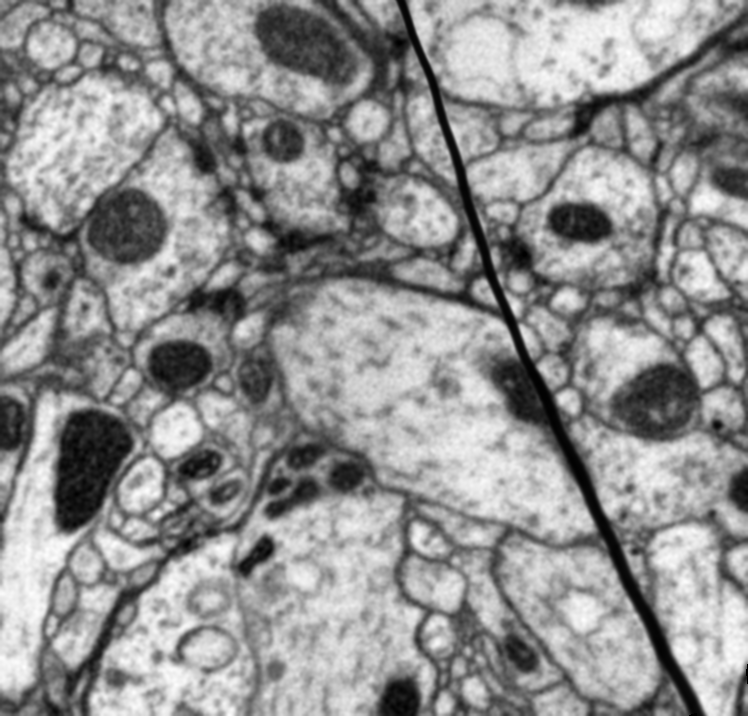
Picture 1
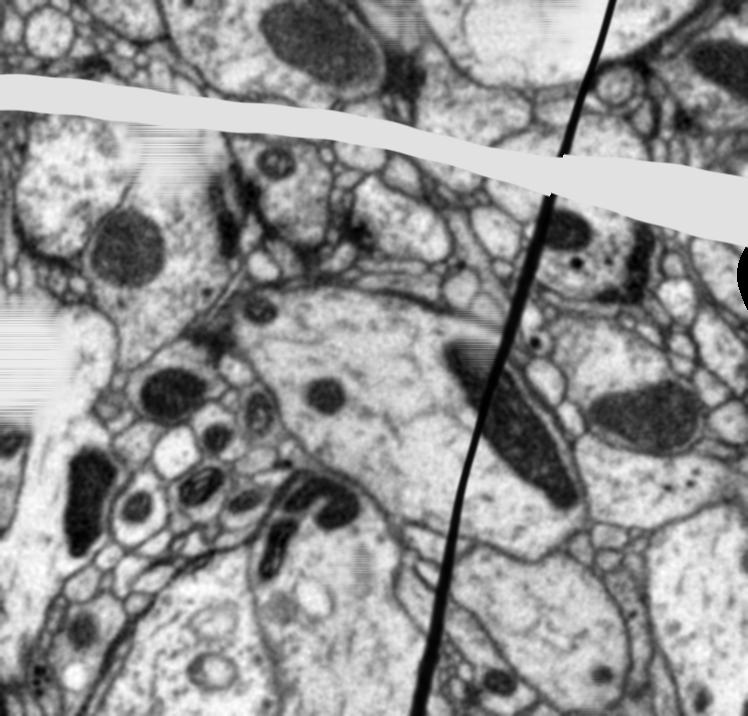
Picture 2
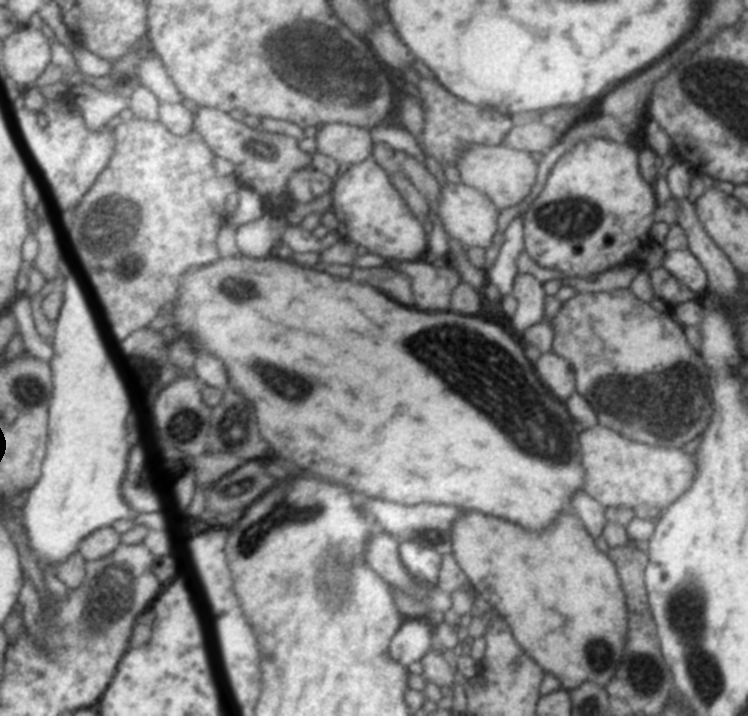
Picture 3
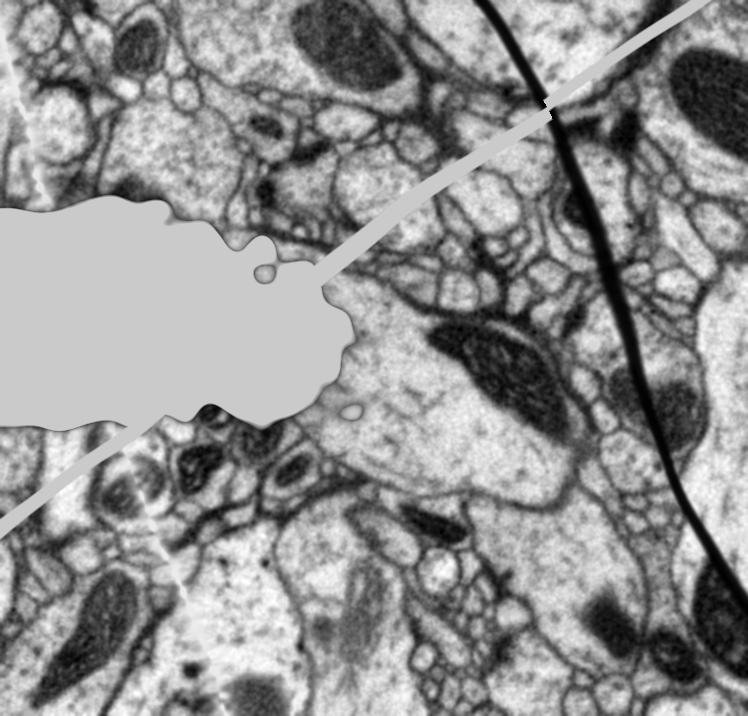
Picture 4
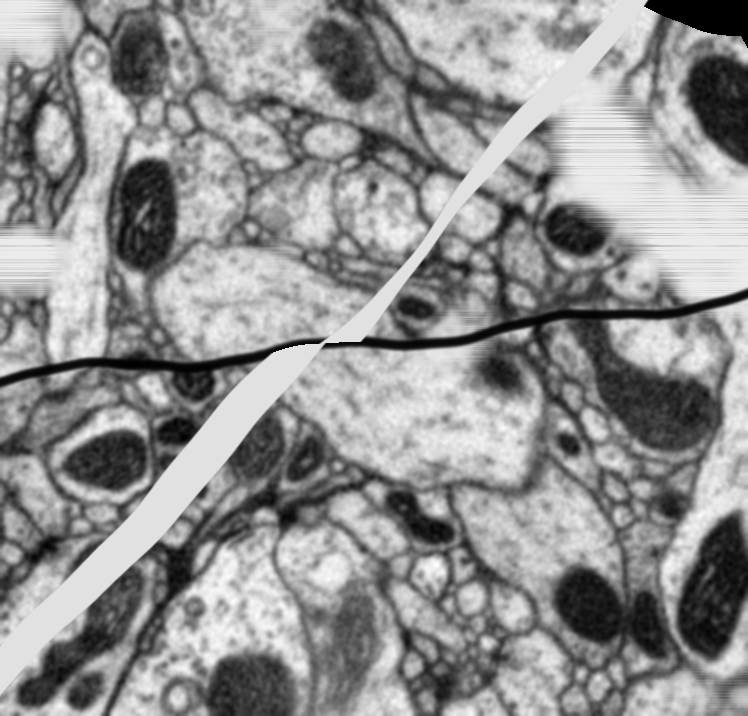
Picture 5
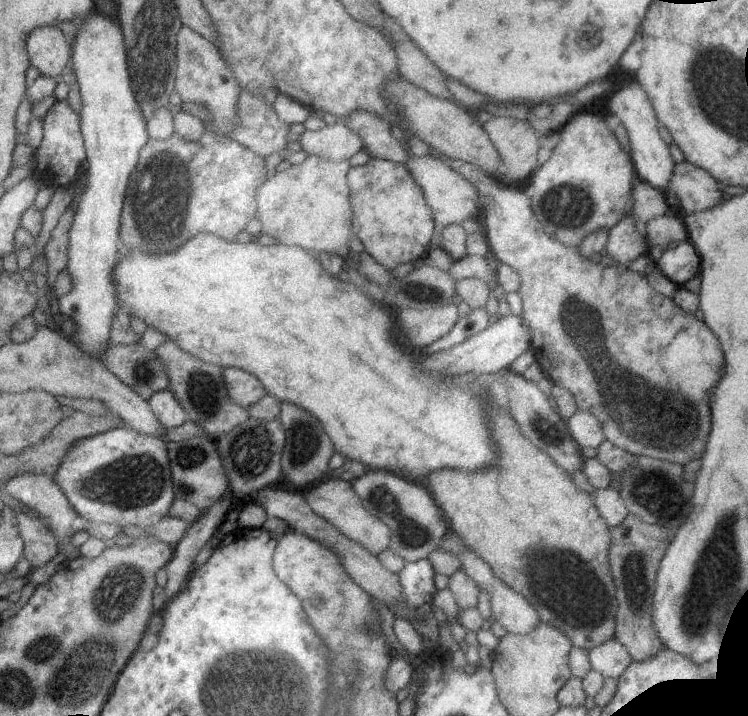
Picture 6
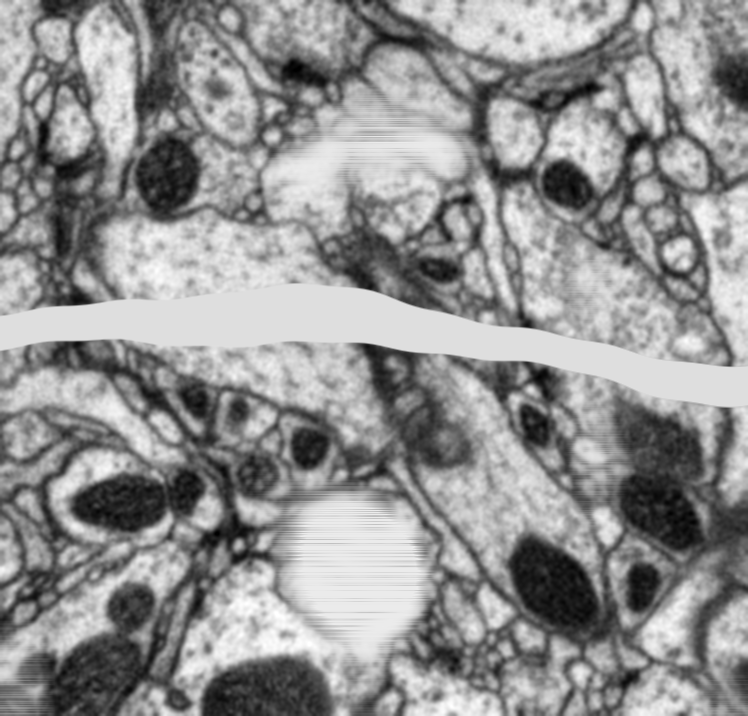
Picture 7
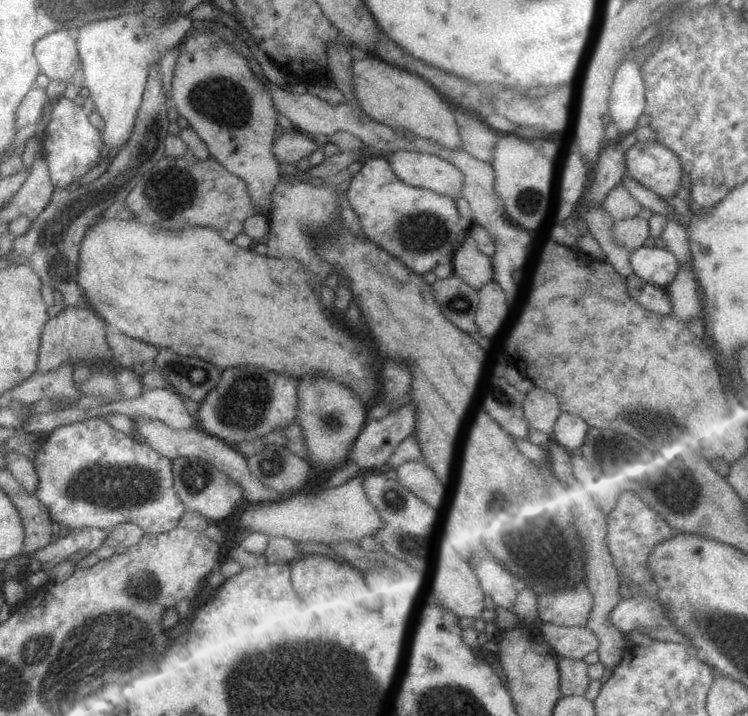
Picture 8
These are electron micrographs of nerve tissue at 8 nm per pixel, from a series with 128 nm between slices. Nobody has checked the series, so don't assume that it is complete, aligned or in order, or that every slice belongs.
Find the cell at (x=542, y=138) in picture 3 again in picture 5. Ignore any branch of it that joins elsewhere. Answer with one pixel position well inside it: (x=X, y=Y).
(x=527, y=155)

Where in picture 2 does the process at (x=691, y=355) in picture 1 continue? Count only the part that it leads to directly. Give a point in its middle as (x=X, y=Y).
(x=712, y=391)

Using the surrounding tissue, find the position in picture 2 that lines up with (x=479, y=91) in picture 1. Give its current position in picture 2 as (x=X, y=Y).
(x=499, y=68)

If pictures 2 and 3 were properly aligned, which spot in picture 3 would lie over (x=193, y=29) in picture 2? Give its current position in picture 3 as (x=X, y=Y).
(x=175, y=46)

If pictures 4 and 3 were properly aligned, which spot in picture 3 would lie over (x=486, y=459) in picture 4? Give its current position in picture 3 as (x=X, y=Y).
(x=465, y=462)

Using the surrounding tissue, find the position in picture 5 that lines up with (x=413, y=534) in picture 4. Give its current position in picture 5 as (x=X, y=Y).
(x=408, y=534)

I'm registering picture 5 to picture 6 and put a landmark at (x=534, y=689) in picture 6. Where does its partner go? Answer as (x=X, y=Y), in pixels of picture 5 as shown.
(x=543, y=691)

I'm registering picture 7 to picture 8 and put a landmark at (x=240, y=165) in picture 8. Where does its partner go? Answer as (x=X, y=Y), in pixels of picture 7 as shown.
(x=238, y=144)

